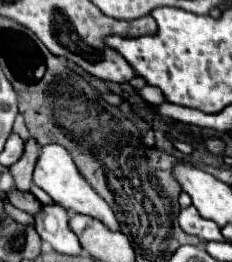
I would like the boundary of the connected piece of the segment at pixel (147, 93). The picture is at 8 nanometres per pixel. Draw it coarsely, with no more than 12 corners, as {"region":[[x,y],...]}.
{"region":[[146,85],[136,89],[148,103],[164,103],[164,95],[158,87]]}

